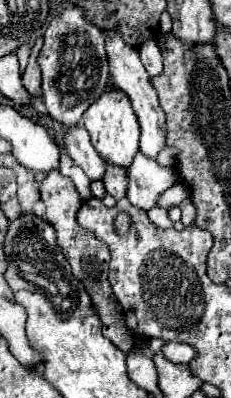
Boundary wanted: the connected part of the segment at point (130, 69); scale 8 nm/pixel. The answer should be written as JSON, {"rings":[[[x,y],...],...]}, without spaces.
{"rings":[[[103,30],[103,34],[105,34],[105,50],[107,50],[107,60],[109,60],[109,76],[113,80],[113,86],[125,90],[125,94],[131,98],[133,110],[135,110],[139,126],[141,126],[139,148],[145,156],[155,158],[159,154],[159,150],[165,146],[165,114],[159,106],[157,92],[153,90],[153,86],[149,82],[149,74],[147,74],[145,66],[141,64],[139,52],[123,40],[121,32],[119,30]]]}

